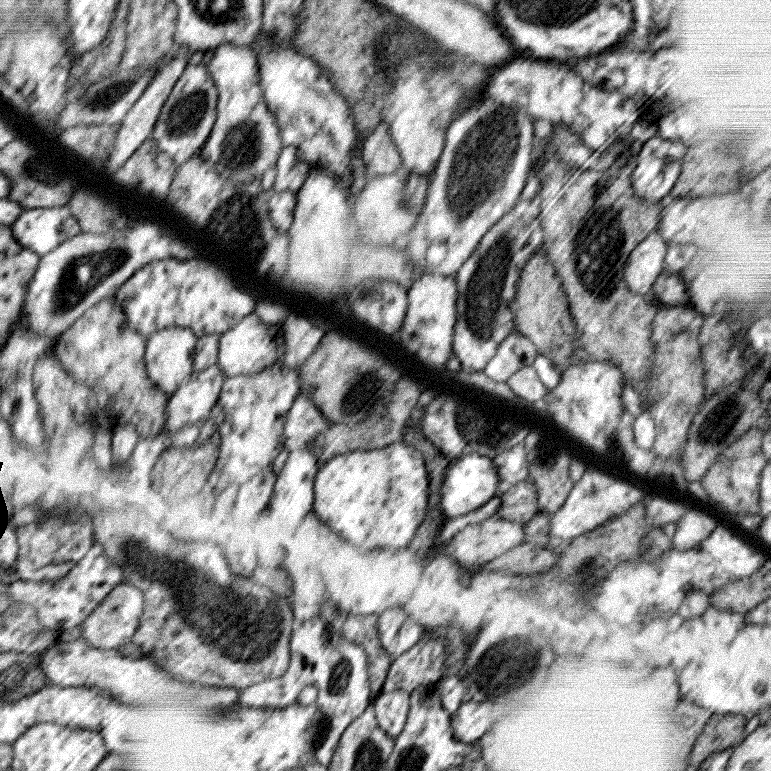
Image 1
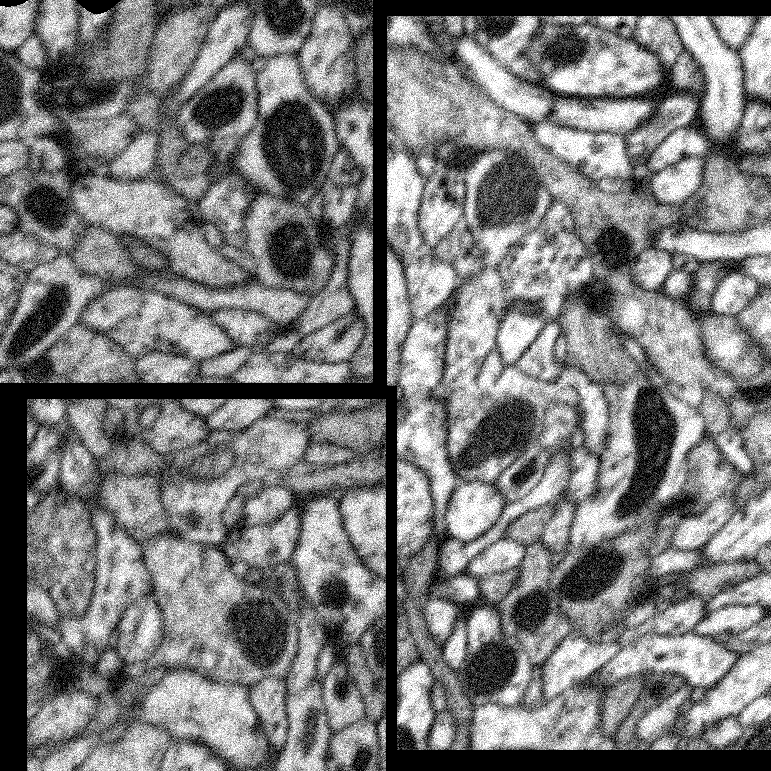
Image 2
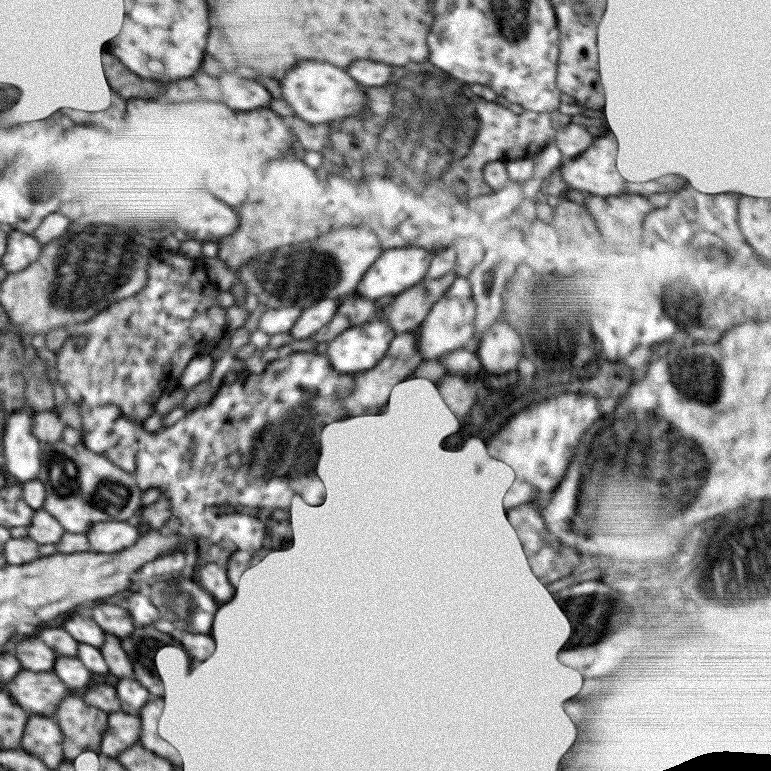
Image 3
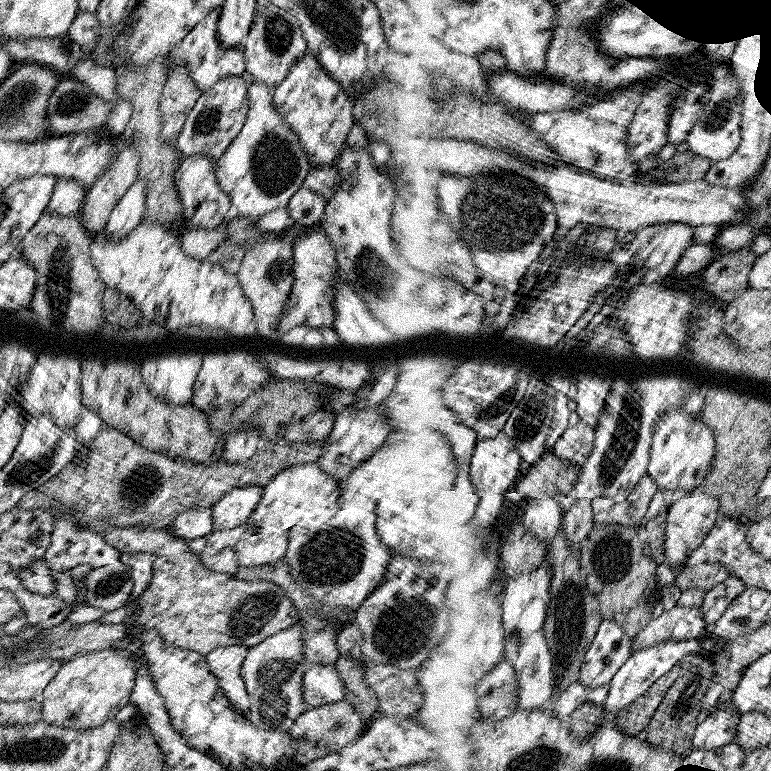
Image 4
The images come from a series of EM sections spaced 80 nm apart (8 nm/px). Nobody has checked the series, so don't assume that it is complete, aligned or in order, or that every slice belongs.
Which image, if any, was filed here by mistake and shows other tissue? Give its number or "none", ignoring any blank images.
3

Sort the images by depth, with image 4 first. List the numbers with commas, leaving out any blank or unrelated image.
4, 2, 1

